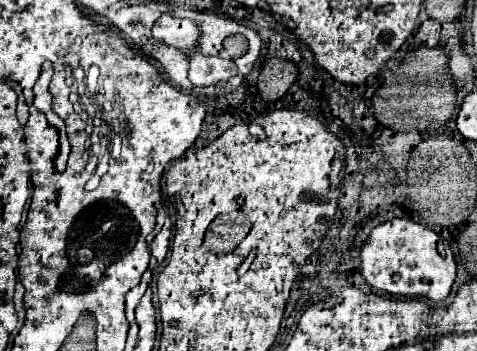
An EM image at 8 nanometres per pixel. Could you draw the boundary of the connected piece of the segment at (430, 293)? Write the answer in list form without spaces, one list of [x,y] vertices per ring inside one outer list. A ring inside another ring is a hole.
[[[392,219],[374,227],[360,257],[366,283],[394,297],[426,297],[430,301],[442,301],[450,295],[456,279],[456,261],[450,245],[438,233],[412,219]]]

